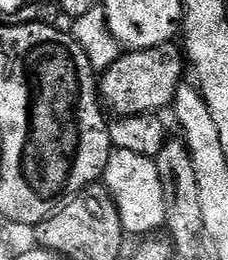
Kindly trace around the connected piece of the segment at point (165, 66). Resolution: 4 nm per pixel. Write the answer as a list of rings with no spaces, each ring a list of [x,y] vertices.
[[[168,42],[159,44],[154,48],[139,48],[126,51],[120,55],[118,60],[99,76],[99,95],[102,105],[110,113],[118,112],[118,117],[144,116],[146,114],[157,114],[162,110],[168,109],[172,105],[173,99],[181,89],[183,77],[181,75],[187,72],[187,60],[180,47],[176,48],[176,43]]]

